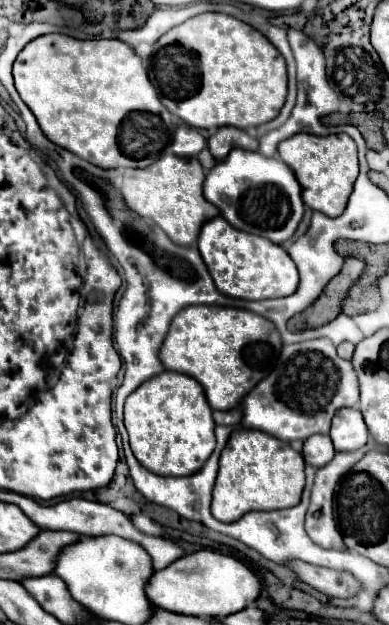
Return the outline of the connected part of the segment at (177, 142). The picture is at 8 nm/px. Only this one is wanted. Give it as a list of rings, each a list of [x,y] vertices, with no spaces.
[[[187,125],[177,127],[171,137],[171,143],[167,145],[167,149],[179,157],[195,157],[205,147],[207,147],[207,139],[197,129],[191,131],[191,127]]]

